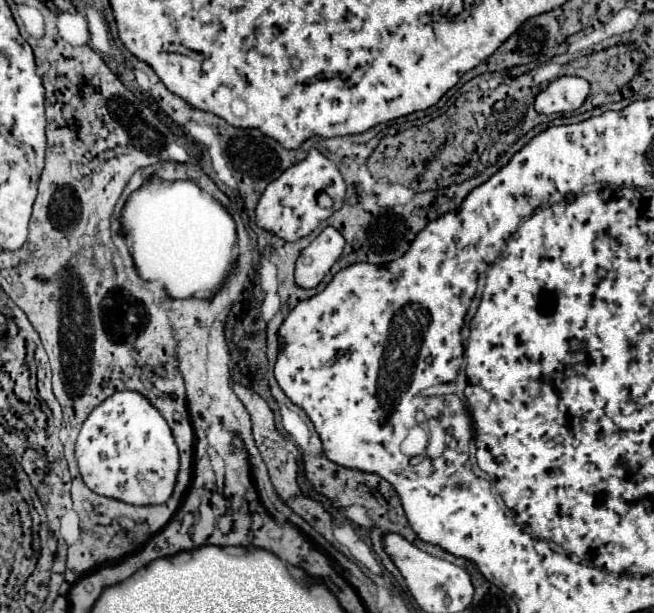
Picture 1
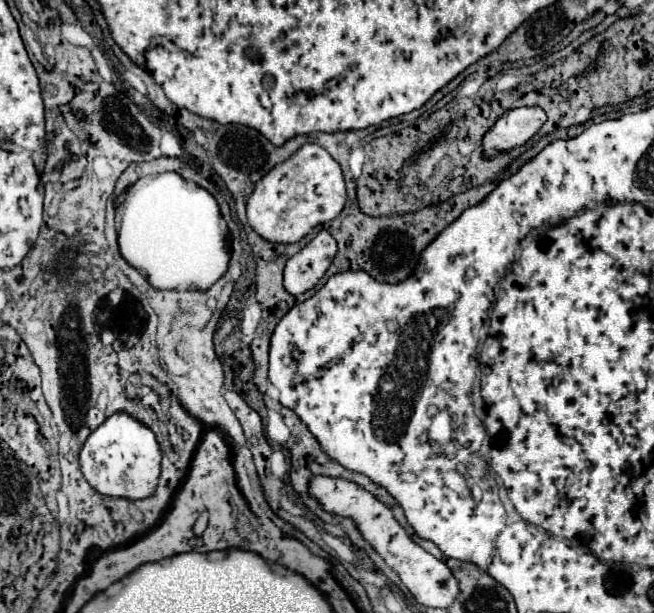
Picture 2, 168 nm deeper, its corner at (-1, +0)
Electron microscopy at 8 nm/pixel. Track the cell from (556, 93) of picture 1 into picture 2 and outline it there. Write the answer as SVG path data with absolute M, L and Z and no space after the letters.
M520 107L508 111L484 135L484 155L494 157L504 149L524 145L546 121L542 107Z

